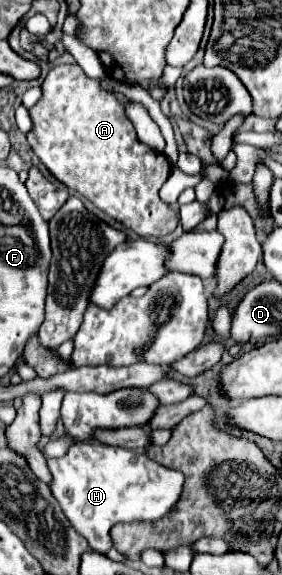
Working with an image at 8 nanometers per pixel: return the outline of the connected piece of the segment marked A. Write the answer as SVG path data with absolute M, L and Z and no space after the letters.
M61 64L49 70L47 78L43 80L43 98L29 110L29 116L33 120L33 128L27 134L27 142L59 182L71 190L77 190L101 212L119 220L125 228L131 228L143 238L161 238L177 228L179 214L159 198L159 190L171 174L167 156L149 148L137 138L137 132L117 98L105 92L101 84L89 78L77 64Z

